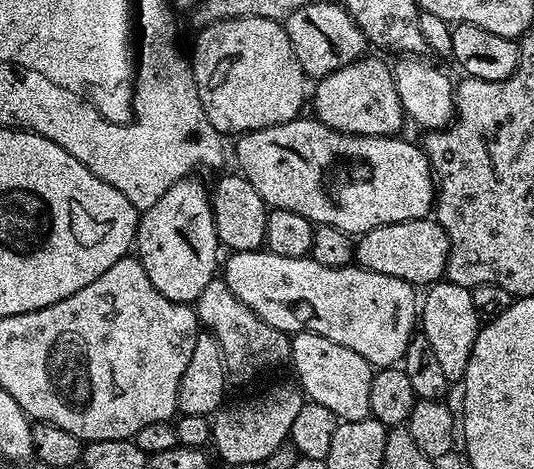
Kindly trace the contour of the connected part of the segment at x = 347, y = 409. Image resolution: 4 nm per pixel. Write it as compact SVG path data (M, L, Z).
M297 332L291 337L292 358L290 368L296 371L296 376L300 379L298 388L311 403L318 406L326 406L330 414L336 416L337 421L358 422L371 417L370 410L370 382L374 371L372 365L362 358L362 354L354 354L354 350L346 350L346 346L338 346L338 342L330 342L330 338L322 338L313 332Z

